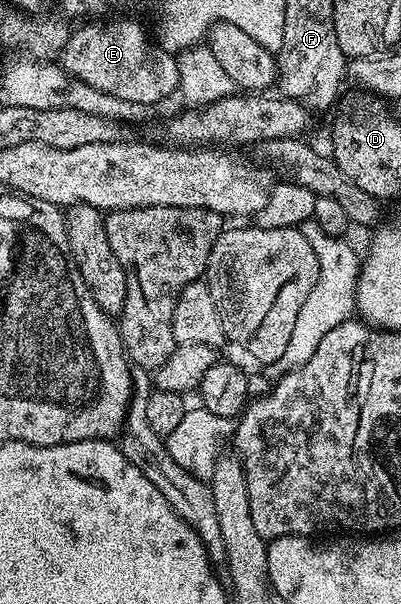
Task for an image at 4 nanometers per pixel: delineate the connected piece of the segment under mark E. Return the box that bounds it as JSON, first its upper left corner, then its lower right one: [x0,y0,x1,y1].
[60,20,178,106]

